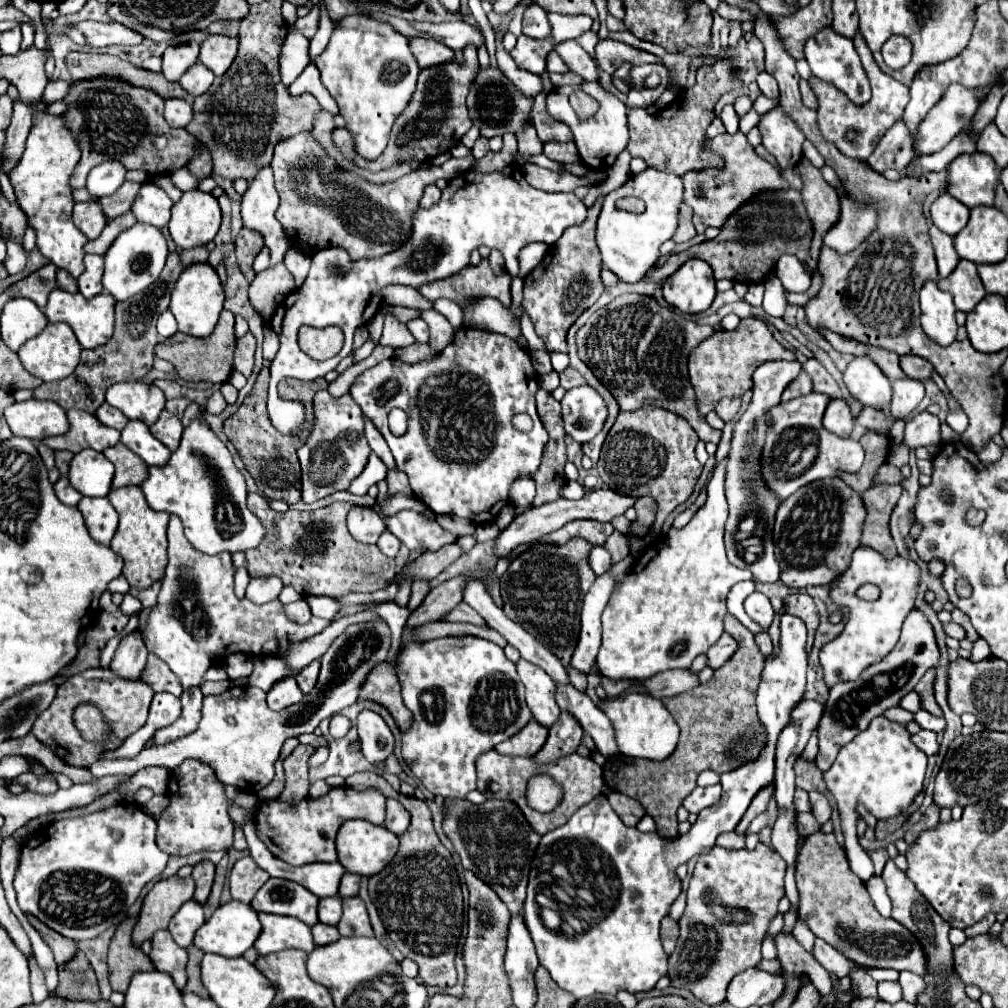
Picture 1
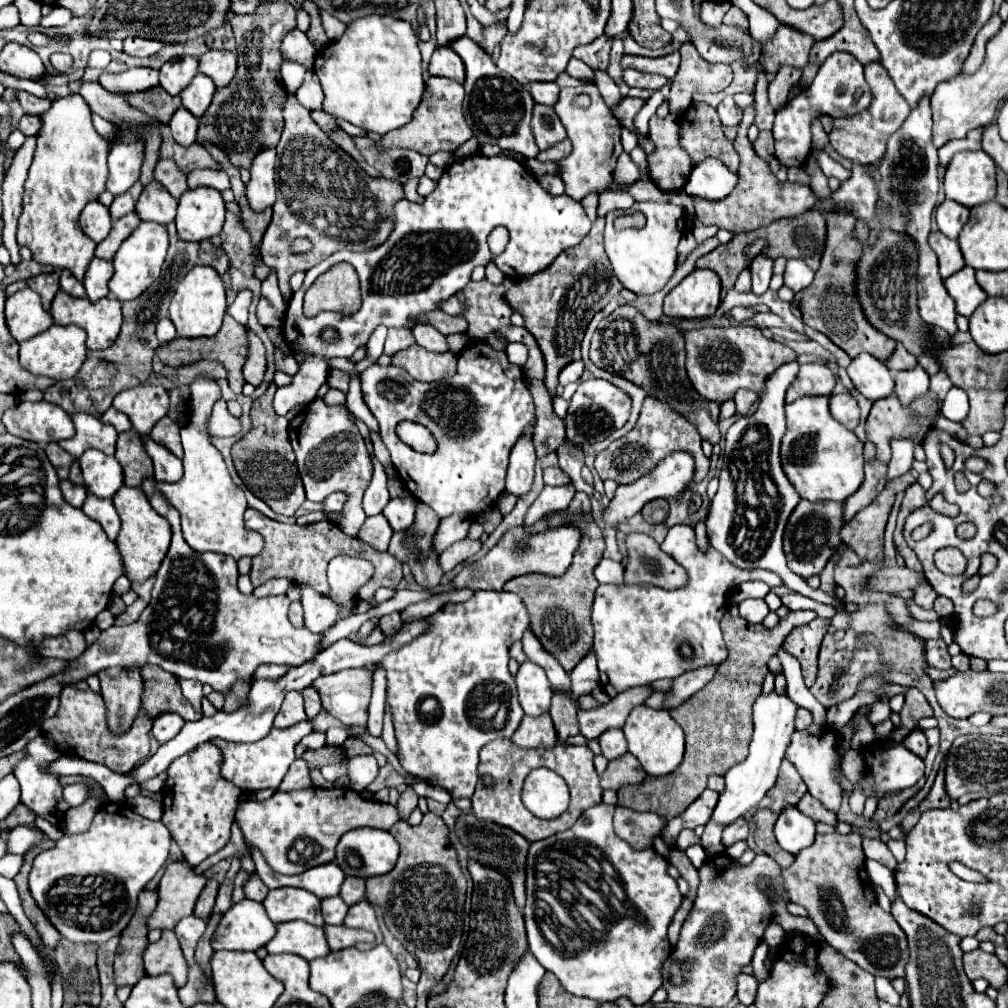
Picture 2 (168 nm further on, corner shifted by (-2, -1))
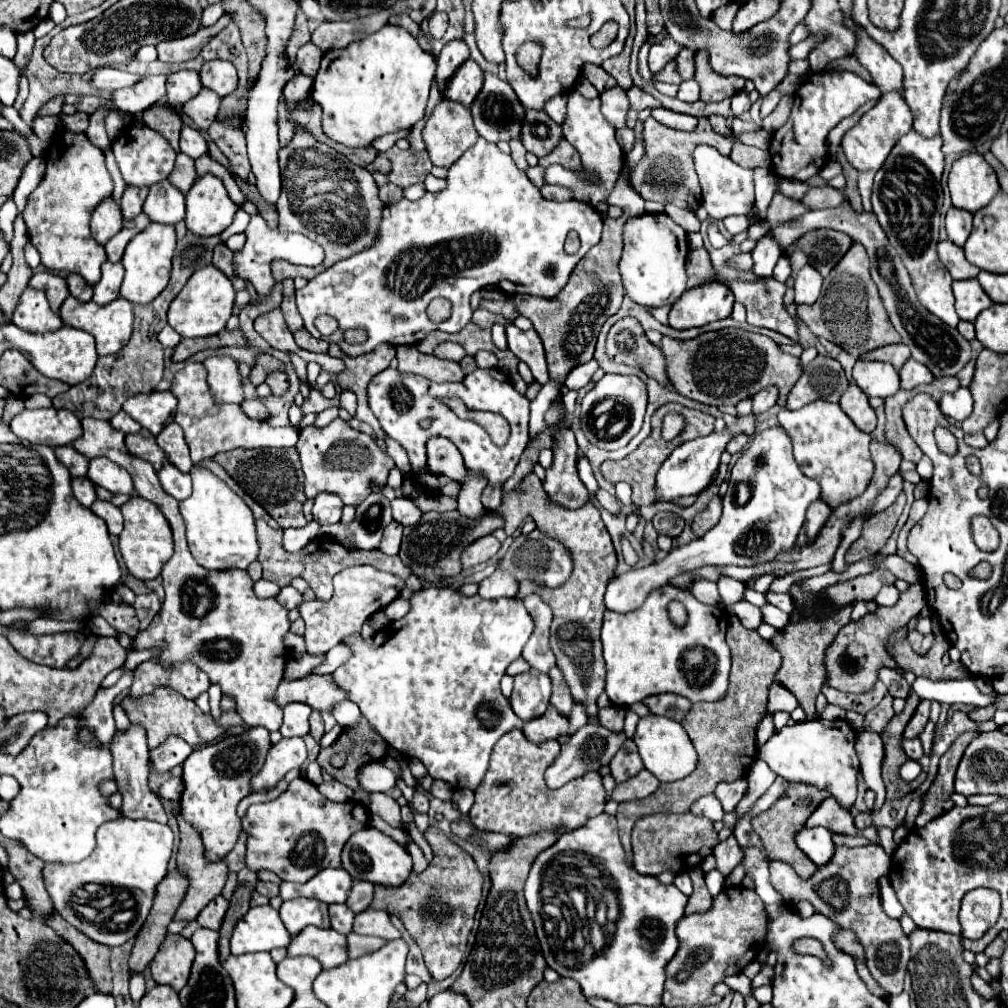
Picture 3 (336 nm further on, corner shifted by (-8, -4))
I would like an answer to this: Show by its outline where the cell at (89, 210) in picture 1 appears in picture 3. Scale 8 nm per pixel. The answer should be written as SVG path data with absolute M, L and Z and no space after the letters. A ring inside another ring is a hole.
M113 198L103 200L103 204L99 204L93 212L91 236L99 244L107 244L107 240L111 240L121 228L123 228L123 216L119 204Z

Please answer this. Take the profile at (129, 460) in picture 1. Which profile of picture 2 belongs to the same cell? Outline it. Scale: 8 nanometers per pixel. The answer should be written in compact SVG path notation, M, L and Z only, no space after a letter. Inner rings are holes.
M135 429L119 433L115 459L121 463L125 485L129 487L139 487L143 479L153 477L153 461L143 447L143 437Z

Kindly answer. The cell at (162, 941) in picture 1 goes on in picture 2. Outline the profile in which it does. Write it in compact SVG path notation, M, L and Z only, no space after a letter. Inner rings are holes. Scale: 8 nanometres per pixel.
M163 931L161 939L145 949L145 971L147 975L171 975L175 987L187 981L187 961L179 947L173 931Z

